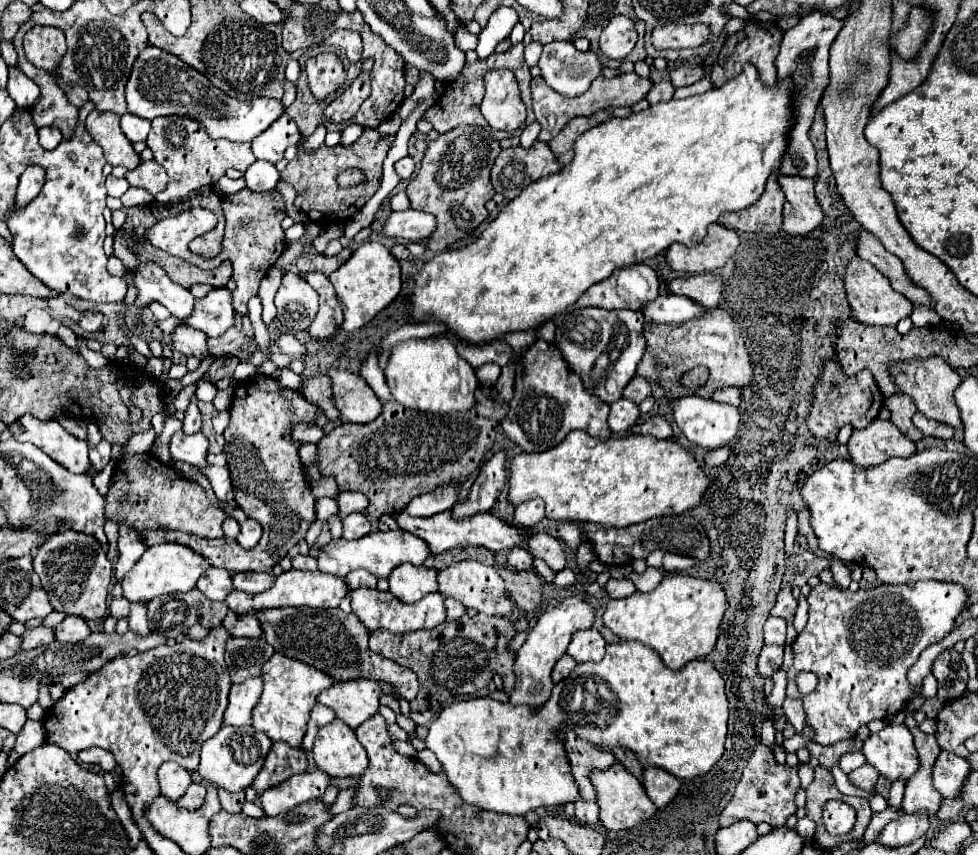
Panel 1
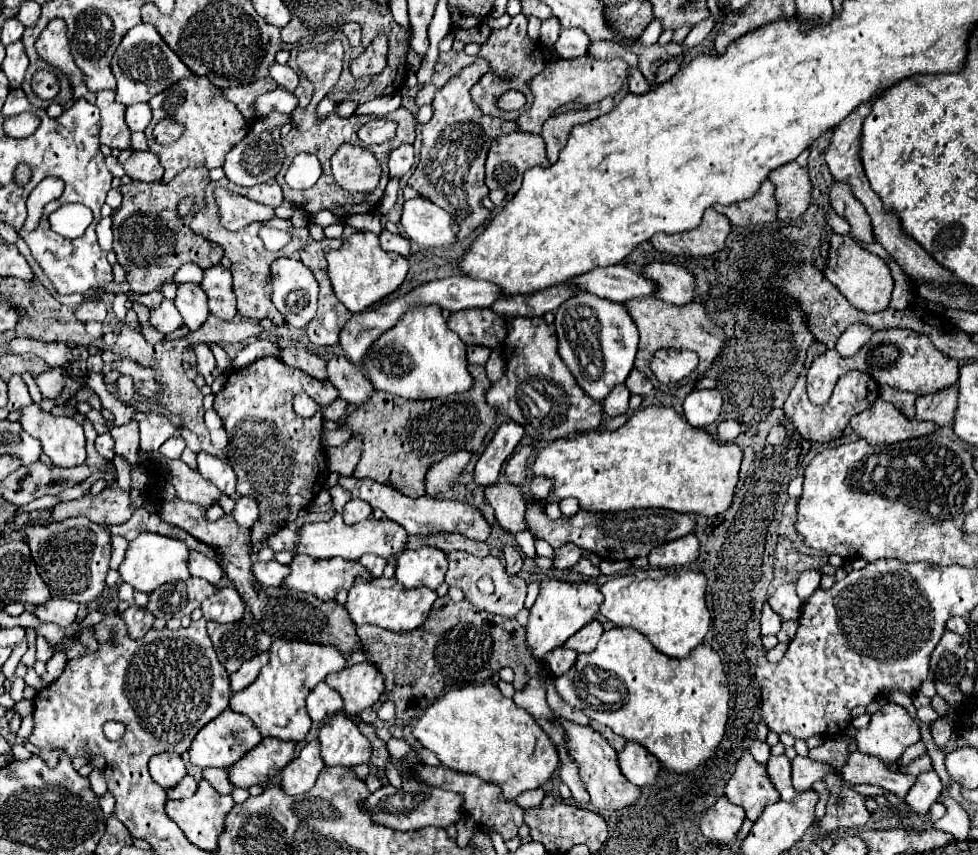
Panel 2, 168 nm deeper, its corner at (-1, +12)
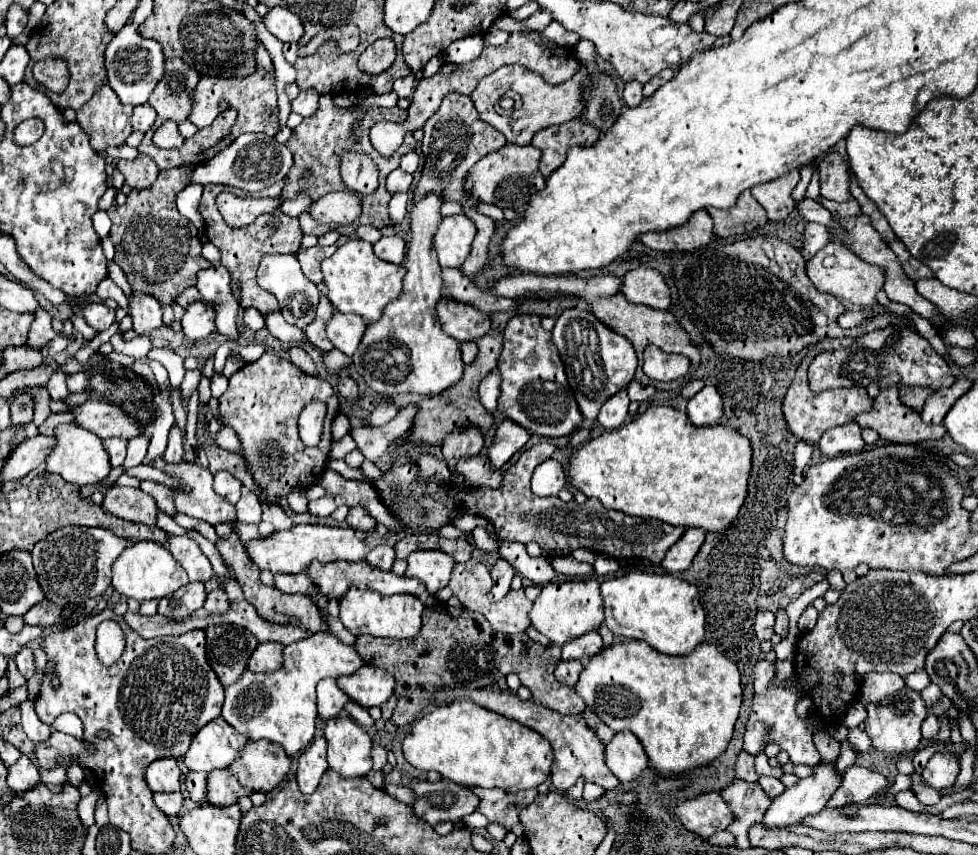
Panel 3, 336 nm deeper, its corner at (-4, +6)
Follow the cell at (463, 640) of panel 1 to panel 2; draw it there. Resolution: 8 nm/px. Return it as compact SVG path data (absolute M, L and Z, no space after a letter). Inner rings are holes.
M449 596L437 598L425 624L411 632L389 632L379 626L363 624L357 626L357 636L363 644L361 650L367 660L385 676L387 698L395 704L397 720L419 718L445 690L453 686L481 684L501 668L511 666L515 672L515 690L523 690L531 678L539 678L545 684L547 704L555 716L583 726L589 724L589 718L579 708L563 702L555 690L555 678L547 666L533 658L533 652L525 640L525 628L517 620L511 620L509 628L507 618L491 616L469 600L453 602Z

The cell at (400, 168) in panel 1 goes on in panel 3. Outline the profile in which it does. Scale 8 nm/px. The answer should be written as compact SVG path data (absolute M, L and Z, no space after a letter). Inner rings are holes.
M408 152L400 158L400 168L408 174L414 174L420 163L420 157L416 152Z

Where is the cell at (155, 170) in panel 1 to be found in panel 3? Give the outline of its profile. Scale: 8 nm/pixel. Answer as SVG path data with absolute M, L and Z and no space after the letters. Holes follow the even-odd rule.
M138 154L132 162L120 160L118 170L124 174L126 184L130 188L146 188L152 186L154 178L158 178L158 166L150 156Z

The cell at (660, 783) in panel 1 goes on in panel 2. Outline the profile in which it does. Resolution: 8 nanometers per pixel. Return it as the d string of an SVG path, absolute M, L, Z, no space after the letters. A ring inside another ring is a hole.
M627 742L623 750L617 752L617 762L623 776L635 786L649 786L657 780L659 762L637 742Z

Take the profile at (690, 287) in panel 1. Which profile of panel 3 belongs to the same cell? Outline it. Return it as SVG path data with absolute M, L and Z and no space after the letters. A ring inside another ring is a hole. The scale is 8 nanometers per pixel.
M646 266L630 270L624 276L622 294L634 304L646 304L650 308L668 310L672 306L670 288L668 288L664 276L658 270L646 268Z

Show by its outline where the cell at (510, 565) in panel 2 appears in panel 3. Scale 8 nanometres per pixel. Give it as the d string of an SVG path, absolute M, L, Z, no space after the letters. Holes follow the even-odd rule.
M500 558L492 566L492 572L490 574L492 574L492 580L494 580L494 586L492 586L487 595L492 602L502 600L510 592L510 582L514 578L514 572L516 572L514 566L508 560L504 560L504 558Z

